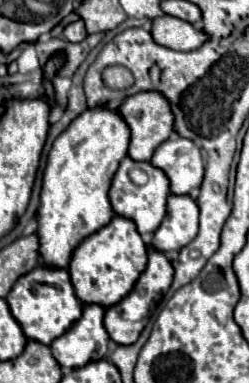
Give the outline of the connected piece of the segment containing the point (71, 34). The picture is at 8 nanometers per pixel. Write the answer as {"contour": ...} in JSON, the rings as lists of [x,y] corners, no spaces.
{"contour":[[[79,19],[79,21],[69,23],[69,25],[63,29],[63,35],[65,35],[65,39],[67,39],[67,41],[71,41],[71,43],[79,43],[79,41],[83,41],[83,39],[87,37],[85,23],[83,23],[81,19]]]}

